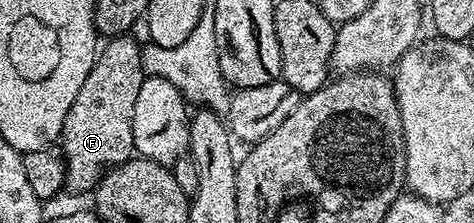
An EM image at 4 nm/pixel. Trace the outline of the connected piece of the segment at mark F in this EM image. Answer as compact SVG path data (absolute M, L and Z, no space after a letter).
M128 35L113 37L105 45L108 46L105 49L103 46L97 52L94 67L90 71L90 75L86 75L86 83L82 83L70 111L66 111L66 123L62 127L58 142L59 152L64 158L67 184L69 186L76 185L76 189L80 193L86 192L87 189L87 193L95 190L100 178L109 169L134 157L136 148L134 143L134 102L138 100L138 91L142 91L142 83L146 76L140 58L141 46Z

